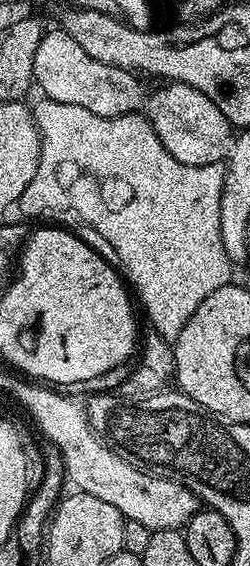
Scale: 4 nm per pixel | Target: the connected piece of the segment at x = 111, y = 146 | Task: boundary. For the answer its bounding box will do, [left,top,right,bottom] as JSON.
[21,100,232,340]

